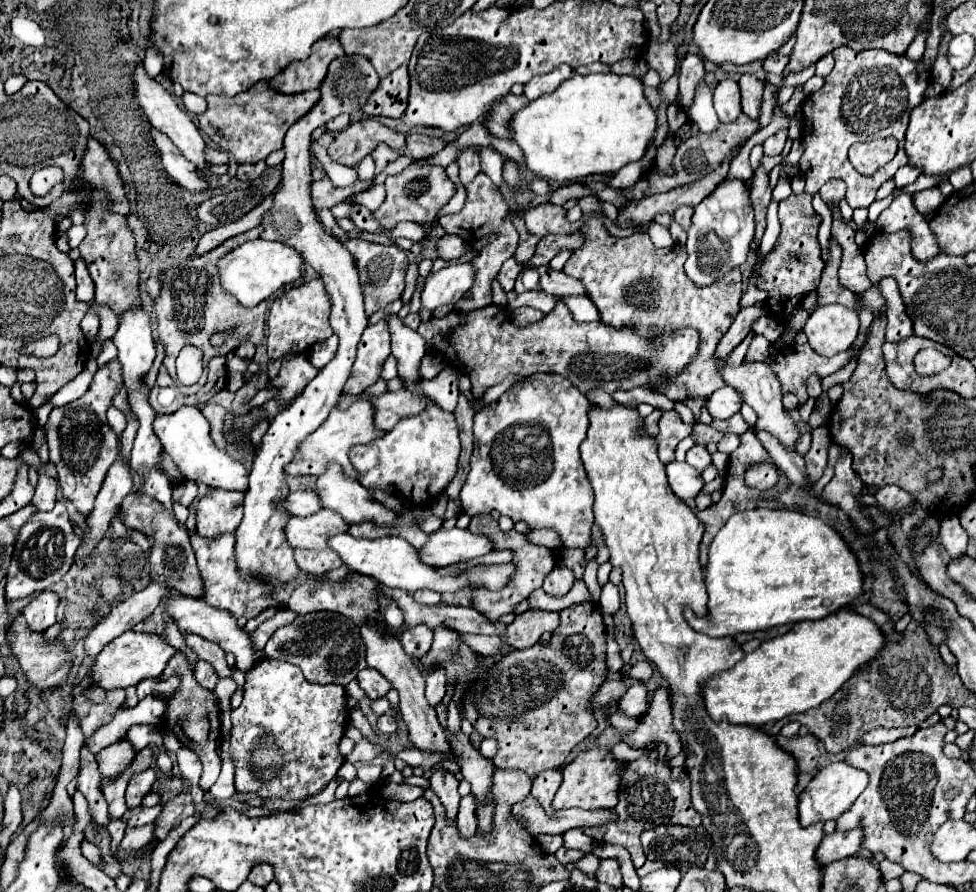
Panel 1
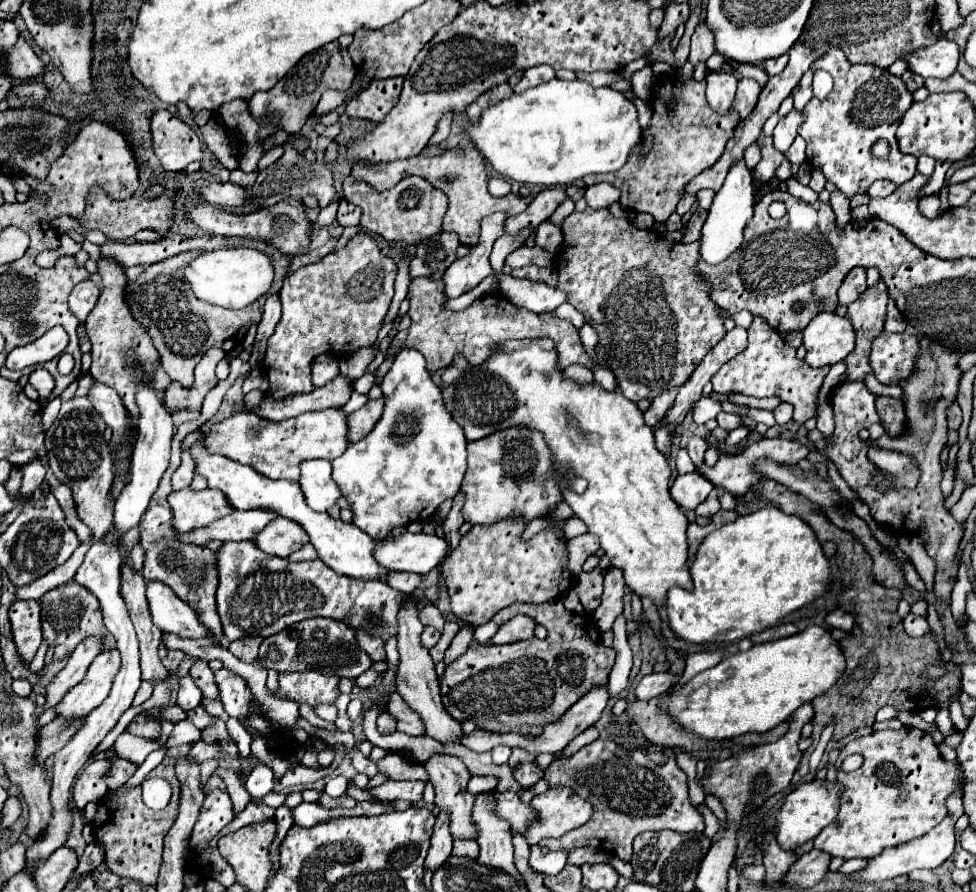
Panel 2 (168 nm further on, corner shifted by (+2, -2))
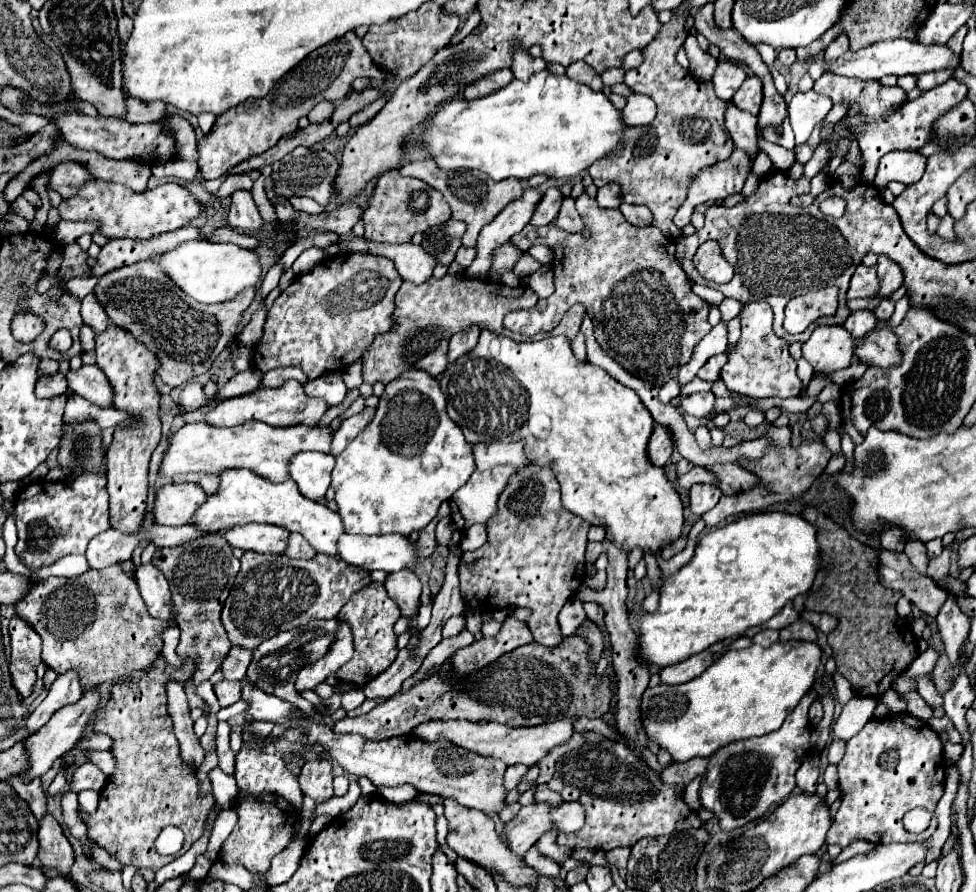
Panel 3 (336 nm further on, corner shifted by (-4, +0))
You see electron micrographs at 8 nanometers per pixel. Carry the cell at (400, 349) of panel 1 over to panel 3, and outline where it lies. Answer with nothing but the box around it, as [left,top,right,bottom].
[332,369,474,535]

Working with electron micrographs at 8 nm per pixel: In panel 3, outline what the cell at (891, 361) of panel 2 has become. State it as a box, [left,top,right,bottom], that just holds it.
[856,329,902,367]

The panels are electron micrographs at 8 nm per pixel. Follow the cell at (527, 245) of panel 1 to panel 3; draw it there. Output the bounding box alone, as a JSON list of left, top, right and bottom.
[554,197,588,233]

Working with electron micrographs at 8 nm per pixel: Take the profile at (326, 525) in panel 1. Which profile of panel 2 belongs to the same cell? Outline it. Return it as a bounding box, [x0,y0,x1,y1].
[254,519,310,557]

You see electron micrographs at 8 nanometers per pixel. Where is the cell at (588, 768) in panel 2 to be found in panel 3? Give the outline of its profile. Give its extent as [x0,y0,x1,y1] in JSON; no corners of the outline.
[548,731,704,851]

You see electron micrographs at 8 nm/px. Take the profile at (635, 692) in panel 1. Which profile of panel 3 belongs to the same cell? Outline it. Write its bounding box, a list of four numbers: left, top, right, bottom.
[660,651,714,685]

